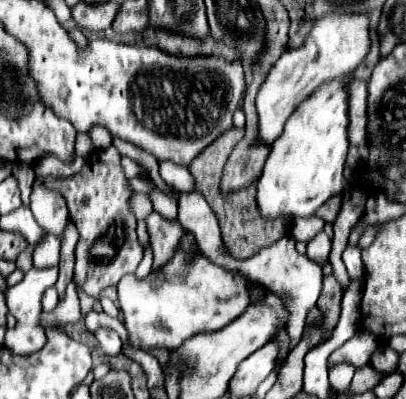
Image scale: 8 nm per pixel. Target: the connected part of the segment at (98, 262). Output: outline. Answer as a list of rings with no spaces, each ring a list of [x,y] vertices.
[[[107,147],[89,157],[81,173],[65,179],[43,179],[45,187],[53,187],[55,191],[59,191],[69,205],[71,221],[79,231],[79,241],[75,247],[75,283],[93,299],[97,299],[105,287],[117,285],[123,275],[135,273],[141,259],[141,243],[135,235],[137,221],[127,209],[131,189],[125,183],[119,161],[119,151],[115,147]]]

